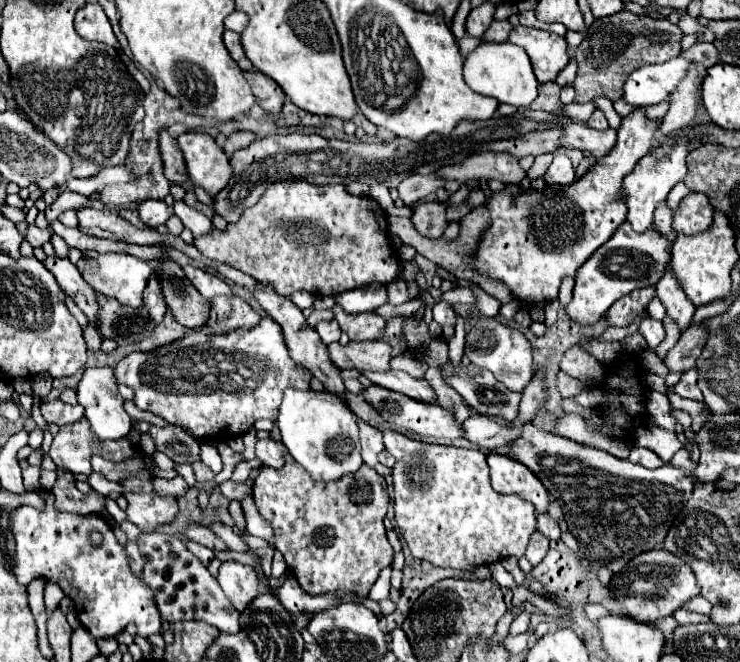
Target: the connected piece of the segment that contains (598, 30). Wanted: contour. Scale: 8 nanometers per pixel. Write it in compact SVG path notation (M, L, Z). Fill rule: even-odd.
M621 10L619 14L611 14L605 18L597 18L585 32L583 42L577 46L575 50L575 60L577 60L577 80L575 80L575 102L591 102L599 96L609 98L611 102L619 100L623 96L623 84L627 80L627 76L647 64L663 64L675 56L679 56L681 52L681 38L683 32L679 30L679 26L671 24L669 20L651 20L647 16L637 16L633 12Z

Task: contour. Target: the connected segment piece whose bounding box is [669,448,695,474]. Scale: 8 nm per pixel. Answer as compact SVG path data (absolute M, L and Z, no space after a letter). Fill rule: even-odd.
M679 450L673 458L671 458L671 462L669 462L671 466L675 466L675 468L681 468L683 472L687 472L689 474L693 473L695 470L695 464L689 460L689 452L687 450Z

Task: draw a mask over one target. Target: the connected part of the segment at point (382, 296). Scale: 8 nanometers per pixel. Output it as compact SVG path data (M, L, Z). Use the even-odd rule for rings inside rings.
M371 284L371 286L359 288L359 290L347 290L339 296L335 296L335 300L351 314L377 310L379 306L387 304L387 286Z

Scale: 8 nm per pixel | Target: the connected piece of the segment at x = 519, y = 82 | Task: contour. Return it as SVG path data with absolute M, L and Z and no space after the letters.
M481 42L463 64L463 76L467 86L483 96L493 96L499 102L513 104L517 108L529 106L537 98L537 78L533 74L531 62L527 58L527 52L511 42L495 44L495 42Z

